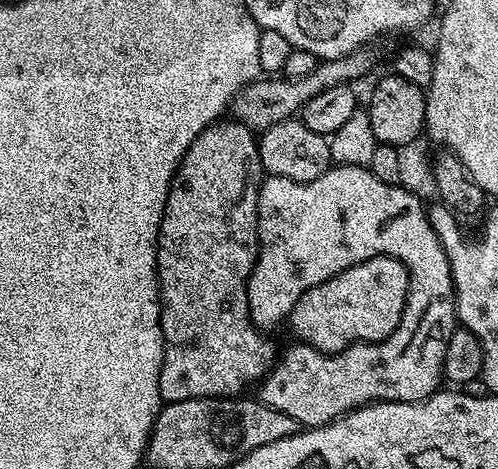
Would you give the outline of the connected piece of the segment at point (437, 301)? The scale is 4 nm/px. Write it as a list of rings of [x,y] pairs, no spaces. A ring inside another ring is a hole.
[[[338,164],[330,166],[323,175],[315,178],[311,182],[295,182],[291,178],[279,178],[278,176],[266,175],[261,182],[259,198],[257,199],[257,261],[249,275],[247,282],[247,302],[249,303],[249,317],[253,319],[255,327],[262,330],[269,328],[282,327],[283,322],[288,321],[290,312],[293,311],[295,302],[300,293],[306,292],[308,288],[314,288],[322,280],[331,278],[351,266],[355,266],[361,260],[366,260],[372,256],[394,256],[399,262],[405,264],[405,269],[409,271],[409,297],[403,310],[403,318],[399,326],[386,340],[379,340],[376,344],[352,344],[351,347],[345,348],[342,352],[320,352],[315,350],[309,344],[293,342],[293,345],[285,353],[276,357],[275,363],[269,369],[269,373],[264,380],[260,381],[259,398],[267,406],[295,418],[298,425],[305,428],[322,428],[325,424],[330,424],[332,420],[339,416],[346,416],[354,408],[362,408],[364,404],[376,404],[379,400],[398,400],[399,402],[415,402],[416,400],[425,400],[432,396],[434,392],[442,387],[445,371],[443,370],[443,358],[447,358],[447,342],[451,342],[451,334],[459,327],[457,318],[457,299],[453,289],[453,271],[449,265],[447,254],[441,245],[441,239],[435,234],[435,230],[429,221],[429,214],[426,205],[421,205],[421,200],[413,192],[408,192],[405,186],[401,184],[388,184],[379,182],[375,174],[369,171],[368,167],[360,168],[359,166],[347,166]]]

